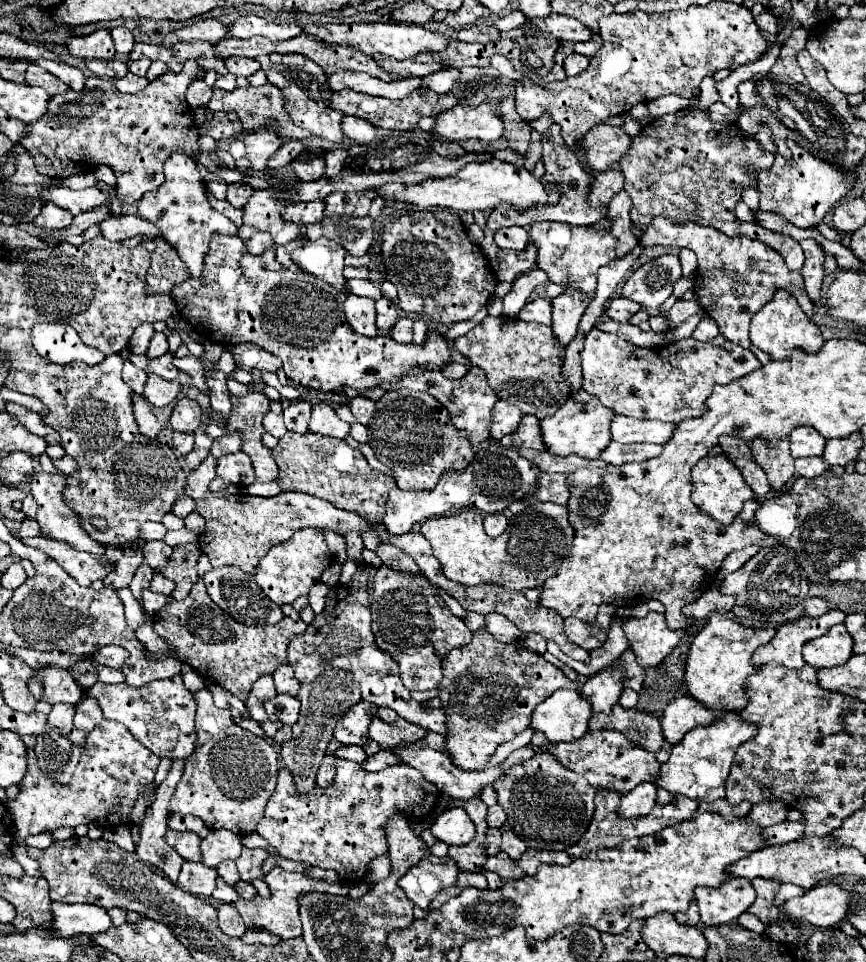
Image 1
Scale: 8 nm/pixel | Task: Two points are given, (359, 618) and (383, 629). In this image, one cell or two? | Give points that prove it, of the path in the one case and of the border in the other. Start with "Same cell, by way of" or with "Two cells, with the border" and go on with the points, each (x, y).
Two cells, with the border (371, 572), (371, 629), (374, 633), (376, 646), (380, 650), (388, 652), (398, 663), (399, 673), (404, 686), (411, 691)

